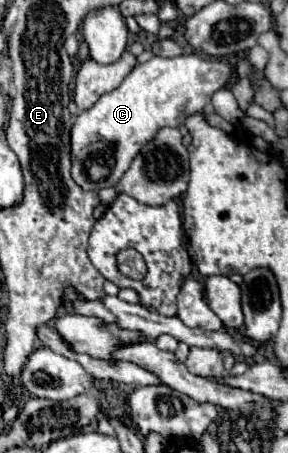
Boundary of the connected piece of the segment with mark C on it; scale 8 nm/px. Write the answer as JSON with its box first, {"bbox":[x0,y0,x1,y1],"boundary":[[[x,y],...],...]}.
{"bbox":[71,53,231,191],"boundary":[[[189,53],[173,59],[153,57],[137,65],[123,83],[101,95],[99,101],[77,115],[71,127],[71,177],[85,191],[115,187],[141,145],[153,139],[161,127],[181,127],[183,121],[203,111],[215,91],[231,79],[227,63]]]}

